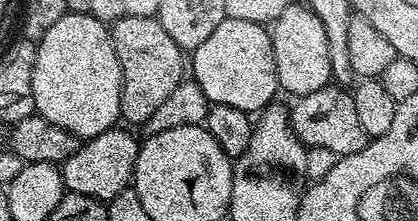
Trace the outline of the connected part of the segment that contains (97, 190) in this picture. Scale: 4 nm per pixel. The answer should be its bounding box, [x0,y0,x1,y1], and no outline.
[61,128,140,203]

